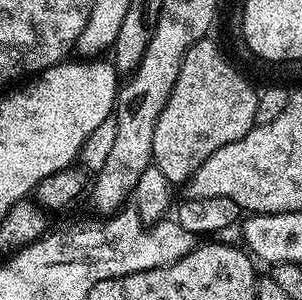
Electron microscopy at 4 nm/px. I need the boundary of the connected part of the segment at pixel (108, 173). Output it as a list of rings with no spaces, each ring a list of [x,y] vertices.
[[[118,91],[114,116],[117,124],[114,147],[91,186],[93,204],[101,214],[111,214],[125,202],[125,196],[130,195],[138,177],[151,164],[153,155],[153,116],[129,116],[129,92]]]

